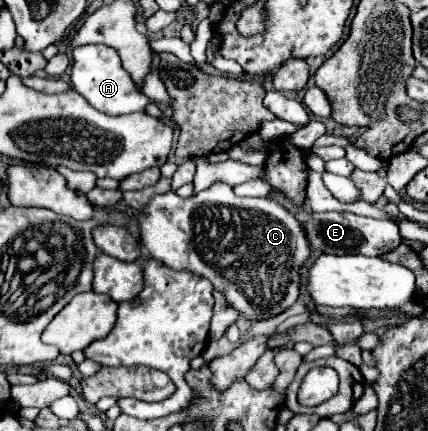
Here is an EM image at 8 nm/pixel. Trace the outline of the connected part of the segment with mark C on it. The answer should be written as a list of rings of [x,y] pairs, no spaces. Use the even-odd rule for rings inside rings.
[[[214,182],[186,200],[172,192],[154,196],[138,224],[152,258],[172,270],[208,278],[250,322],[278,316],[298,300],[300,268],[312,250],[300,220],[276,200],[236,196],[232,186]]]

